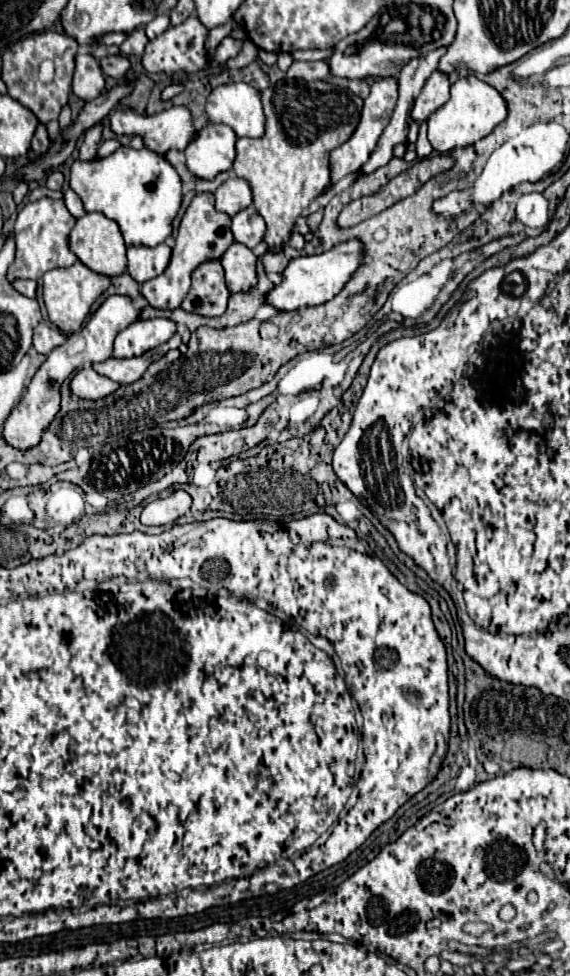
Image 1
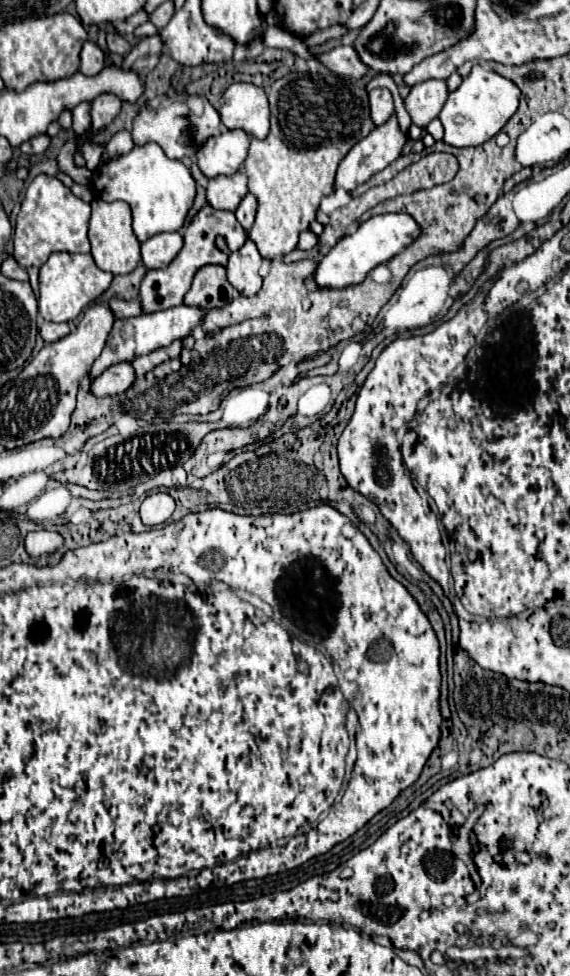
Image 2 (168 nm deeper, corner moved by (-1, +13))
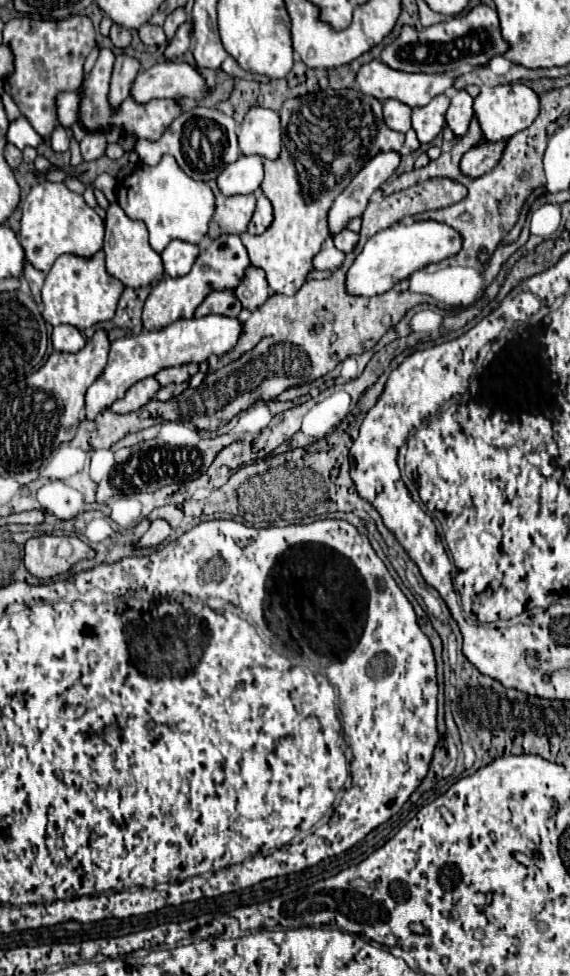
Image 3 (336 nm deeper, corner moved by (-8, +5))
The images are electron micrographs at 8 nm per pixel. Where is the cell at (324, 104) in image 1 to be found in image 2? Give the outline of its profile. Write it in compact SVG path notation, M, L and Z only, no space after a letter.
M323 69L323 75L305 75L305 77L283 77L269 87L269 105L271 105L271 131L265 141L251 141L249 157L243 165L243 171L249 179L249 191L257 197L259 209L253 227L247 237L257 245L263 259L275 259L291 253L297 247L299 233L307 231L315 221L319 203L325 195L333 191L335 173L339 161L349 153L349 149L367 137L375 125L371 125L369 99L367 91L355 87L353 81L343 79L331 71Z

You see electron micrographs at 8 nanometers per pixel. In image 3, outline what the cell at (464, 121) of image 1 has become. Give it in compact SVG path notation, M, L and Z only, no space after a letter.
M510 83L510 85L496 85L492 91L480 91L478 97L474 97L472 103L474 115L480 123L480 131L482 137L490 143L508 139L512 135L516 135L518 131L526 129L538 115L538 95L522 85L522 83Z

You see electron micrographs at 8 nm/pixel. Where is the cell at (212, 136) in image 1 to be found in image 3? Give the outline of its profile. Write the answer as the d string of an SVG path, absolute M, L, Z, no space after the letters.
M240 155L234 163L218 175L216 183L224 195L244 195L254 193L264 177L262 157L258 155Z

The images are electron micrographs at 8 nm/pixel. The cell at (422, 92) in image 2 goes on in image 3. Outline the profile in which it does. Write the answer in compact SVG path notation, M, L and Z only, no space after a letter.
M436 95L424 107L412 107L412 129L416 131L420 143L430 143L444 129L444 115L450 105L446 95Z

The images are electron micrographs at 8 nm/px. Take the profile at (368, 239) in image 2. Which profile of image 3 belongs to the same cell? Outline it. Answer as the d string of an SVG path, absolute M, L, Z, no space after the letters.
M416 221L416 223L396 223L388 229L378 231L366 241L360 255L354 259L346 273L346 293L372 297L388 291L398 281L406 279L410 273L422 269L422 265L442 261L452 257L462 247L462 239L452 227L438 221Z

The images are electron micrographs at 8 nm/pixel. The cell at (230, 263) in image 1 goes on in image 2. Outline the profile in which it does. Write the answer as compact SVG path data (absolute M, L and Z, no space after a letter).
M247 239L247 243L229 255L227 263L227 279L229 283L241 293L241 295L255 295L261 289L261 255L253 241Z

